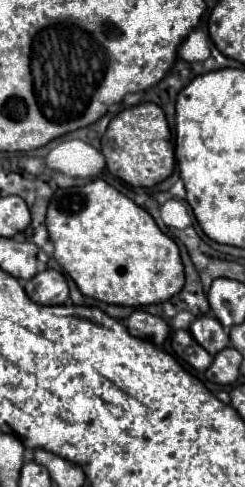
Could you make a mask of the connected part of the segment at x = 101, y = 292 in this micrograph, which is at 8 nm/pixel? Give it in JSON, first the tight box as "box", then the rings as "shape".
{"box":[46,179,186,307],"shape":[[[100,179],[68,191],[58,189],[48,207],[46,227],[54,243],[54,259],[92,299],[144,307],[166,303],[186,283],[178,245],[158,229],[150,213]]]}

